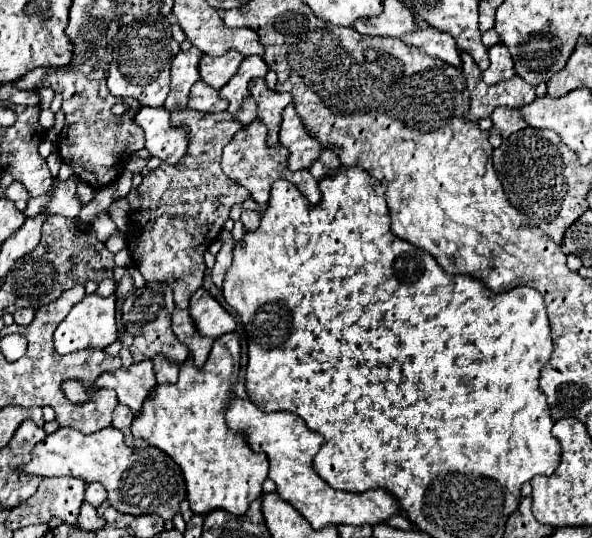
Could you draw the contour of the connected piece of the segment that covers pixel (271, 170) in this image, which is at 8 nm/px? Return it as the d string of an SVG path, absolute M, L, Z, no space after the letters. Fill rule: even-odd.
M260 119L252 121L250 125L244 125L244 127L232 137L232 141L224 147L224 153L222 153L222 171L224 171L232 181L244 185L244 187L250 191L252 199L254 199L256 203L260 203L260 205L266 205L266 203L268 203L268 199L270 199L270 197L268 197L268 195L270 195L270 187L272 187L272 183L274 183L276 179L280 179L280 177L286 179L286 181L292 181L292 183L300 189L300 193L302 193L310 203L318 203L318 199L320 199L318 181L310 175L308 169L288 171L288 169L286 169L286 155L288 155L286 147L284 147L284 145L270 147L270 145L266 143L266 137L268 137L266 125L264 125Z

